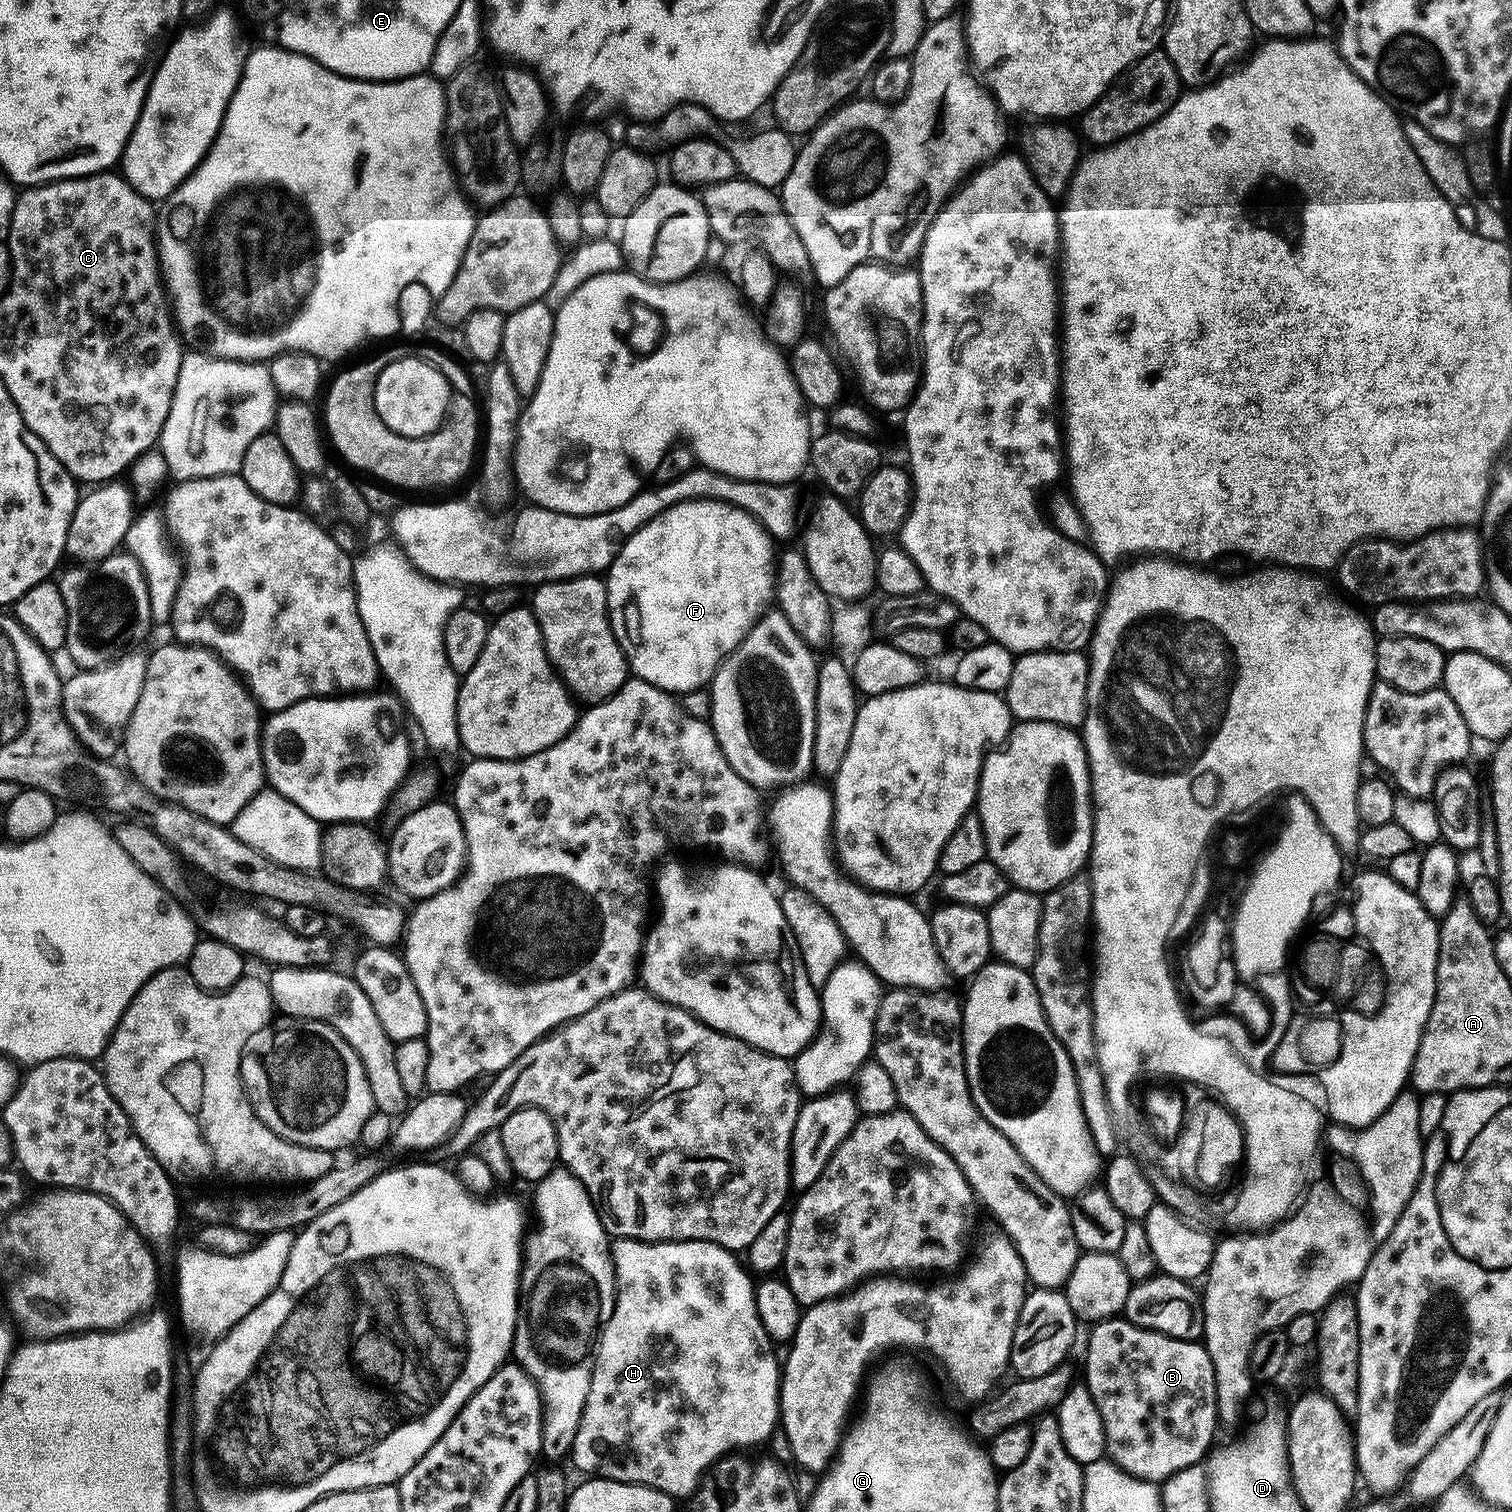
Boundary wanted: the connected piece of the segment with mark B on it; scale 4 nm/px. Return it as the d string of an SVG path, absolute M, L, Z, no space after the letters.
M1109 1318L1091 1325L1084 1376L1101 1415L1106 1452L1113 1464L1139 1480L1163 1482L1190 1466L1201 1463L1218 1429L1214 1366L1203 1343L1170 1338L1161 1332L1139 1328L1123 1318Z

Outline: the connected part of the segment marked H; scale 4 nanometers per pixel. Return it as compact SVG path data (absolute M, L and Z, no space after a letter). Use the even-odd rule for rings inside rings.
M620 1238L611 1245L610 1251L612 1253L612 1268L616 1272L616 1306L612 1310L612 1316L600 1330L600 1338L592 1362L590 1394L588 1395L586 1406L582 1410L582 1418L580 1419L580 1425L578 1426L578 1434L574 1438L574 1446L570 1453L570 1464L573 1464L578 1471L584 1472L580 1474L583 1474L588 1478L603 1478L605 1480L617 1480L623 1484L641 1484L642 1486L650 1486L654 1490L664 1492L666 1495L673 1498L688 1495L688 1497L691 1497L702 1484L700 1475L702 1475L703 1472L715 1462L715 1460L722 1459L727 1452L736 1452L739 1448L752 1448L755 1444L766 1443L767 1440L771 1438L772 1431L774 1431L775 1428L777 1431L778 1428L778 1421L780 1419L780 1382L782 1379L782 1368L778 1363L778 1360L776 1364L776 1356L772 1353L774 1341L772 1337L769 1336L768 1331L762 1326L760 1315L756 1309L754 1280L751 1280L753 1277L746 1271L745 1265L741 1263L741 1261L740 1265L739 1262L736 1261L739 1259L737 1259L729 1249L718 1246L714 1242L706 1242L705 1240L666 1240L663 1242L649 1242L647 1240L638 1240L635 1238Z

